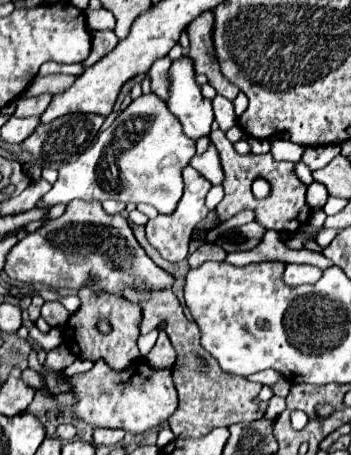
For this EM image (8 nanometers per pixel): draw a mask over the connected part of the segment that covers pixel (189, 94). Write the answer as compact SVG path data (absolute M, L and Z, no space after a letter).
M189 56L177 58L169 68L169 110L183 124L183 132L197 140L207 136L213 122L211 100L203 98L201 86L195 82L195 66Z

